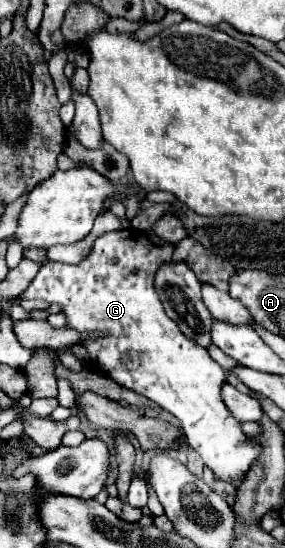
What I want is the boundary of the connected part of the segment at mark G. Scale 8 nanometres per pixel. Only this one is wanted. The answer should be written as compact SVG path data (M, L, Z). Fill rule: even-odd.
M130 229L122 233L106 233L96 239L92 253L78 265L58 261L44 263L28 289L22 291L16 299L40 299L48 305L60 303L62 313L66 315L66 329L86 335L80 343L88 351L90 371L108 375L122 387L134 389L136 393L158 403L164 411L172 413L180 421L190 447L198 451L204 465L210 467L224 481L234 483L250 469L250 465L258 457L258 445L248 441L248 437L240 429L240 421L236 421L222 403L220 387L226 381L224 369L208 355L204 347L200 347L180 331L180 327L164 313L164 307L154 291L154 271L158 269L158 263L162 263L162 259L172 257L172 249L174 245L152 245L142 231L136 231L136 235ZM90 333L98 333L98 337L92 339L88 337Z

